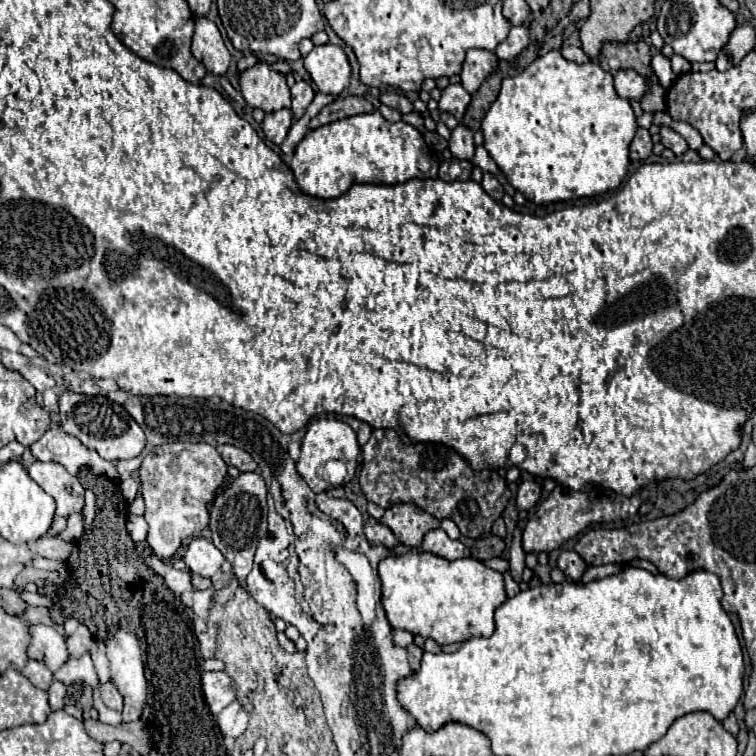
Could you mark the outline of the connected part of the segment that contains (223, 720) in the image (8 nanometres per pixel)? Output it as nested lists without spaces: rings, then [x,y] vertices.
[[[236,700],[236,702],[232,702],[228,708],[224,708],[218,714],[216,722],[218,722],[222,734],[232,736],[232,738],[238,738],[240,734],[244,734],[244,730],[250,724],[250,712]]]

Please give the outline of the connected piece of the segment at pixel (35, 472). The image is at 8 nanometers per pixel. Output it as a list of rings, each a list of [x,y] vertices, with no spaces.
[[[36,460],[28,466],[30,478],[56,500],[56,516],[70,516],[84,506],[84,488],[76,476],[70,476],[58,462]]]

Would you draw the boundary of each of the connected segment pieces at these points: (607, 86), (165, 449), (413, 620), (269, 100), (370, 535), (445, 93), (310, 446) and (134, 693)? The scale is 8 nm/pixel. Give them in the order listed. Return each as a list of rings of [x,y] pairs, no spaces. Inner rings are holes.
[[[558,50],[538,56],[522,74],[504,78],[498,98],[482,120],[484,148],[506,180],[534,204],[590,198],[614,190],[628,172],[628,148],[636,128],[630,102],[614,92],[612,74],[594,62],[570,62]]]
[[[170,442],[156,446],[140,466],[140,490],[146,504],[144,520],[148,522],[148,546],[154,556],[170,564],[174,552],[180,548],[184,538],[198,538],[204,534],[210,522],[208,506],[224,486],[228,478],[228,466],[218,456],[216,448],[198,442]]]
[[[408,552],[402,556],[390,554],[380,560],[378,576],[382,582],[382,606],[386,610],[388,622],[394,630],[406,630],[410,634],[418,634],[422,638],[432,638],[436,644],[452,644],[464,642],[474,636],[490,636],[494,632],[494,612],[506,600],[502,574],[486,568],[476,558],[458,558],[458,560],[442,560],[428,552]]]
[[[256,62],[240,74],[240,92],[252,108],[276,112],[290,106],[290,88],[284,74],[276,72],[266,62]]]
[[[374,524],[374,526],[364,526],[364,534],[370,542],[380,542],[384,544],[386,548],[394,548],[398,544],[398,540],[394,538],[392,530],[388,526],[380,526],[380,524]]]
[[[450,84],[446,90],[442,90],[442,98],[438,102],[438,108],[442,112],[450,112],[458,122],[462,122],[462,116],[470,104],[470,94],[460,84]]]
[[[320,418],[320,420],[314,420],[308,424],[306,428],[306,434],[302,438],[302,454],[296,462],[296,470],[298,474],[306,480],[306,484],[312,488],[312,492],[326,492],[330,488],[330,484],[322,478],[322,470],[324,470],[324,464],[328,460],[344,460],[344,462],[356,462],[358,460],[358,454],[360,454],[360,446],[356,442],[356,434],[354,430],[336,420],[336,418]]]
[[[116,624],[108,628],[106,638],[106,656],[110,660],[112,680],[124,696],[122,722],[136,722],[146,704],[146,678],[138,638]]]

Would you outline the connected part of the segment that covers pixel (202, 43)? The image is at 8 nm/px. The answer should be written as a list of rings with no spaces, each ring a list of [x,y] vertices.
[[[208,18],[196,20],[194,40],[192,40],[192,54],[198,62],[206,66],[212,74],[226,74],[230,64],[230,52],[224,46],[220,30]]]

